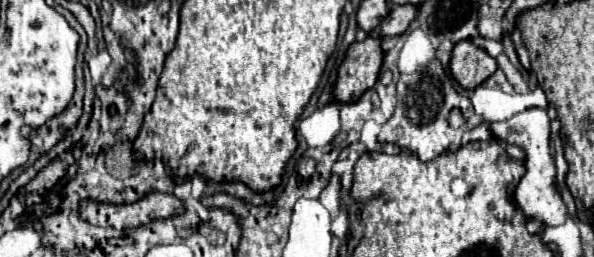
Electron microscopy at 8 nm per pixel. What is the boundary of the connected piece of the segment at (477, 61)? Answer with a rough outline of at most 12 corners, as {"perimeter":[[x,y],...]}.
{"perimeter":[[458,41],[450,73],[474,89],[498,69],[472,41]]}

